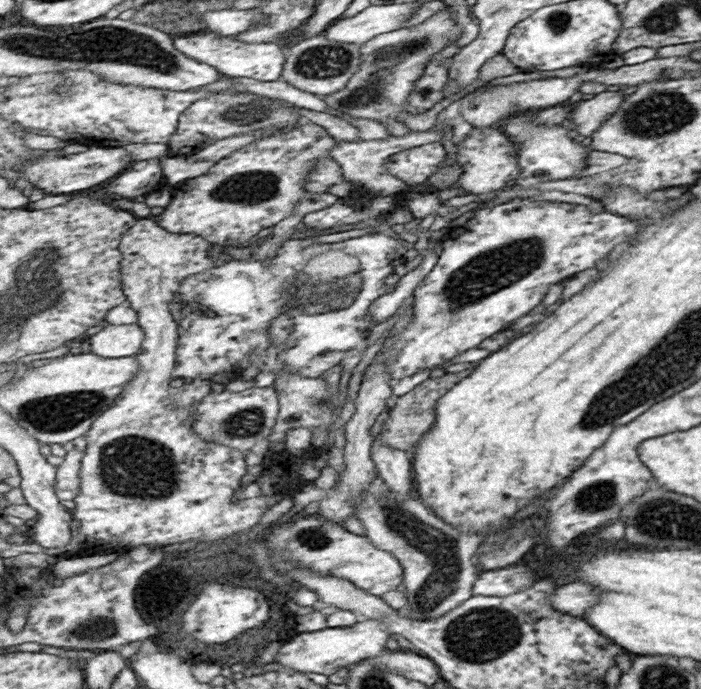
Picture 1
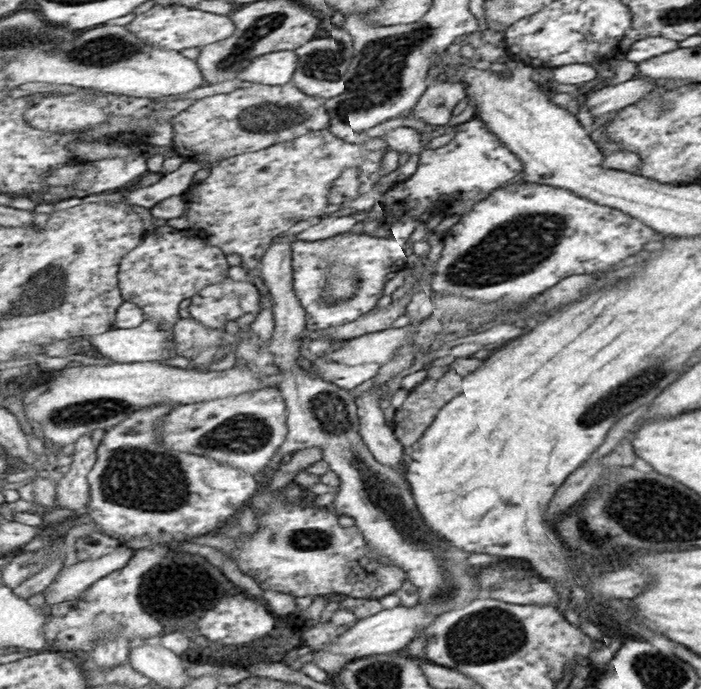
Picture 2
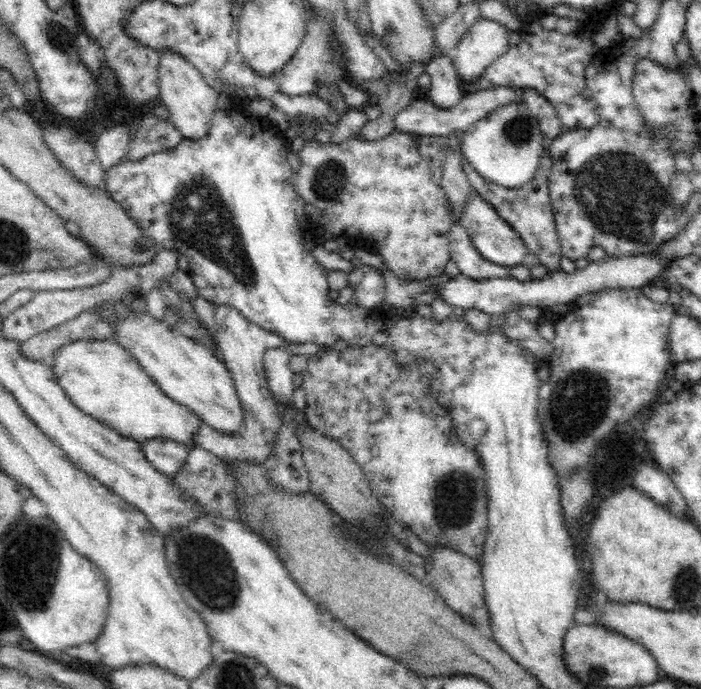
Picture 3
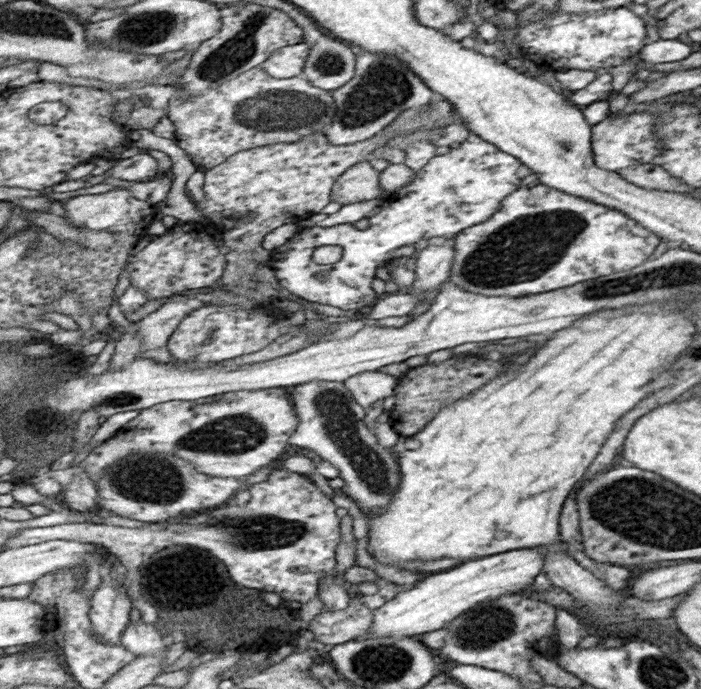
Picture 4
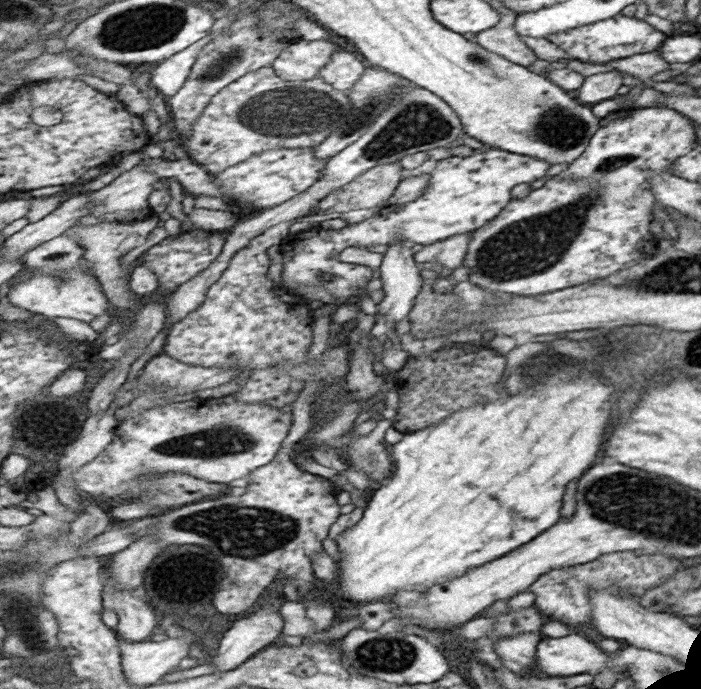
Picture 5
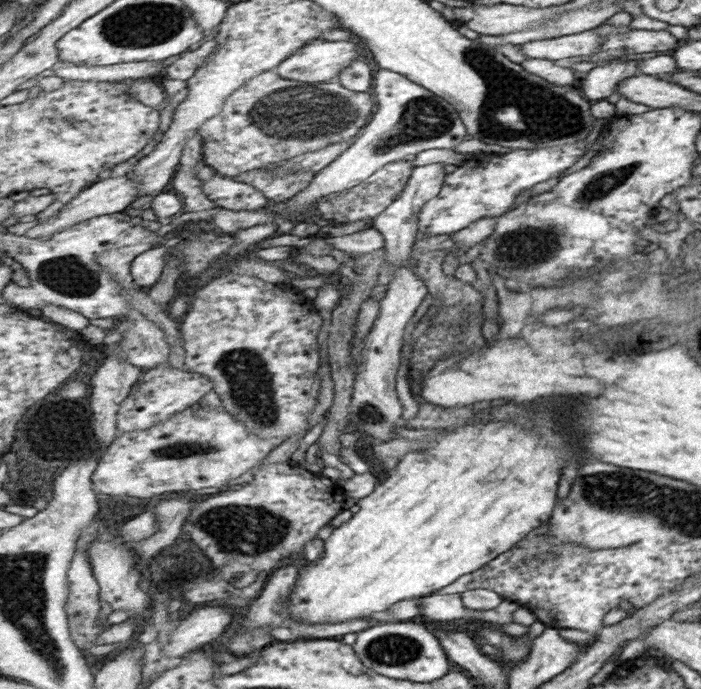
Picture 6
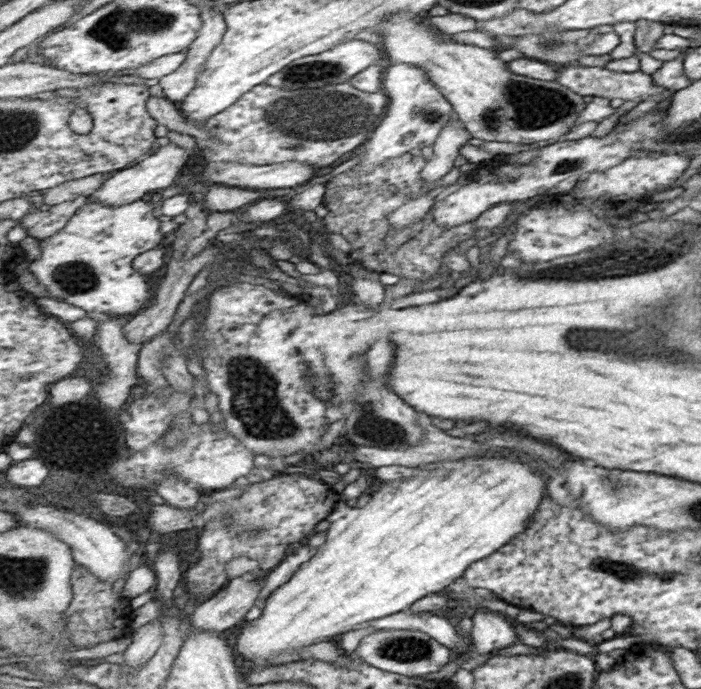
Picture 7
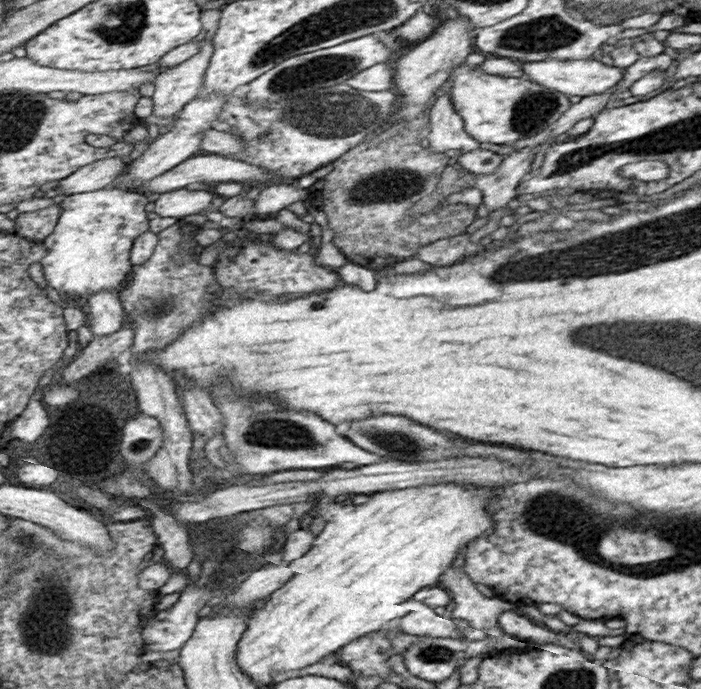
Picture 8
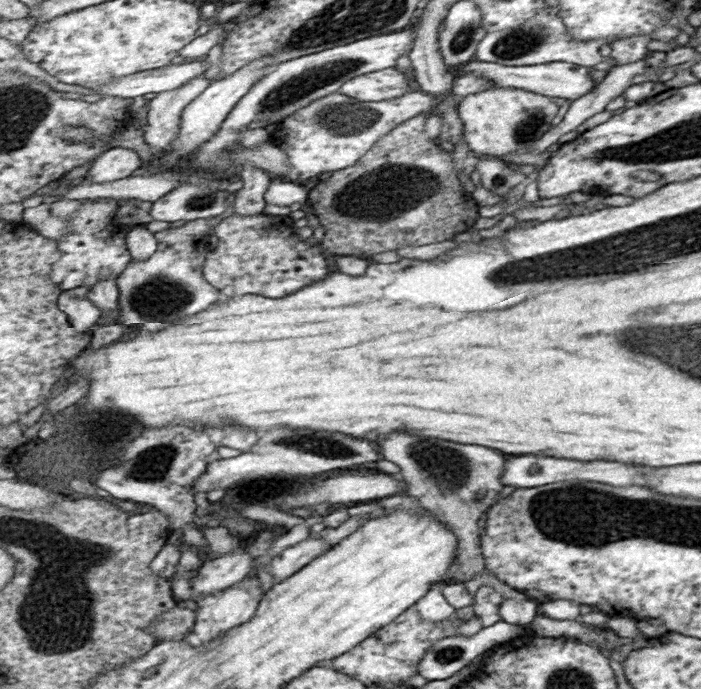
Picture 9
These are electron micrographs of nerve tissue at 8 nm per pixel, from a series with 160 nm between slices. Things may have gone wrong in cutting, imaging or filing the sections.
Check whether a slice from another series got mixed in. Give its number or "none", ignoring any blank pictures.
3

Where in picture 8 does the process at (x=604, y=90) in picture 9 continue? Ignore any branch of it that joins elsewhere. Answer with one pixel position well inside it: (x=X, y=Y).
(x=499, y=190)

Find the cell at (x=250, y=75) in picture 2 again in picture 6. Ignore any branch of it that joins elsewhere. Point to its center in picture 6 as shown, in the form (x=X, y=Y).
(x=322, y=61)

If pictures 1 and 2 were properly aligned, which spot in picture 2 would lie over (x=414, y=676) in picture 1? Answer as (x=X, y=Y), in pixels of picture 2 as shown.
(x=416, y=682)

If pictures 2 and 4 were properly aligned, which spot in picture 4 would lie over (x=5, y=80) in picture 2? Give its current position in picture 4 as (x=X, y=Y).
(x=3, y=74)

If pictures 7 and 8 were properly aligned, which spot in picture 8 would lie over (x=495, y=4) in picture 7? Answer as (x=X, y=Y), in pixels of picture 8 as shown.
(x=487, y=1)

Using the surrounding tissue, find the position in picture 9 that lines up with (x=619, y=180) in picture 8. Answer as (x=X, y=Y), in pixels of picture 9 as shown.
(x=617, y=184)

